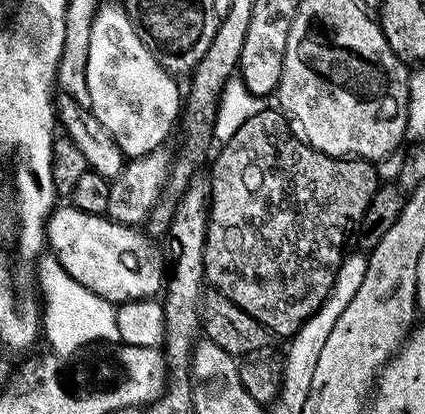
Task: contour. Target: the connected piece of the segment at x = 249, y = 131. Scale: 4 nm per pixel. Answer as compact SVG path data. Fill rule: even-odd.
M265 109L255 113L234 133L234 137L222 144L219 150L221 151L212 163L212 171L210 170L212 198L208 201L208 228L204 246L204 273L207 282L215 290L230 297L234 305L267 327L273 336L291 337L324 302L330 299L332 286L336 283L336 274L340 271L340 262L344 259L344 242L348 239L348 231L355 232L361 226L363 214L366 213L367 206L370 205L371 198L378 188L377 168L367 159L333 157L314 149L297 134L293 124L279 109Z

